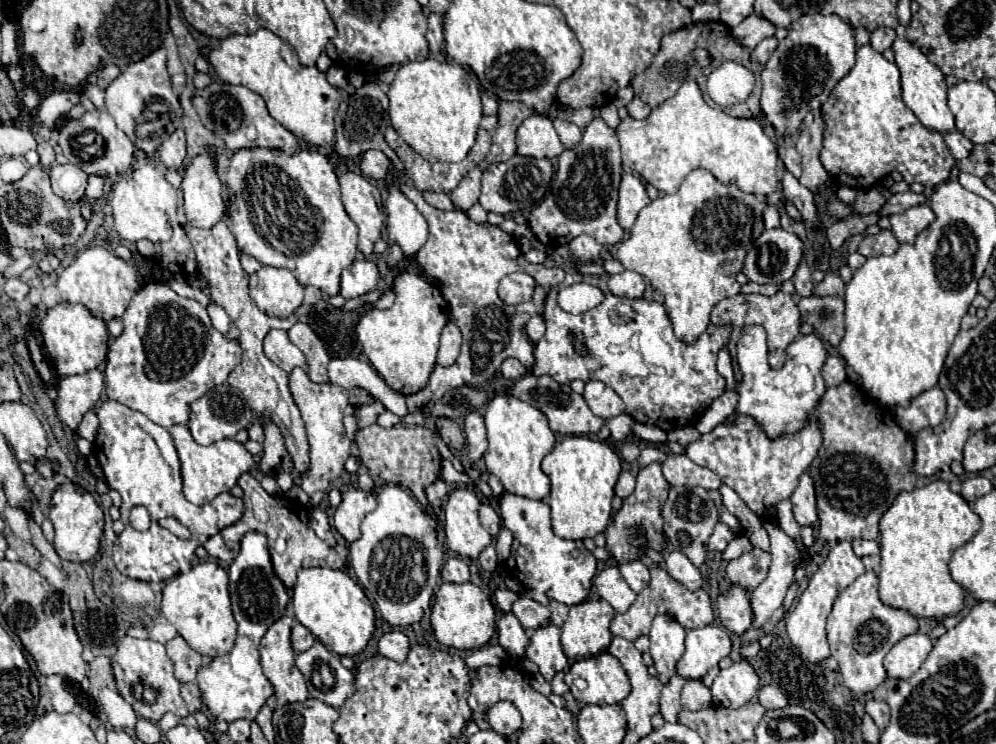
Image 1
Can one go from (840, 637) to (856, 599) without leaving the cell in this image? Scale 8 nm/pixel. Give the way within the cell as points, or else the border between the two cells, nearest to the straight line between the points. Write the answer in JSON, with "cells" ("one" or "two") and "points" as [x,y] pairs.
{"cells":"one","points":[[841,616]]}

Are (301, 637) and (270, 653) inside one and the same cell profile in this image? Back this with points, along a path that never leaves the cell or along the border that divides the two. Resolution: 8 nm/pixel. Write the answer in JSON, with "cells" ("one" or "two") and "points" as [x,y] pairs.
{"cells":"two","points":[[293,623],[291,632],[291,642],[293,645],[293,650],[295,650],[296,652],[296,655]]}

